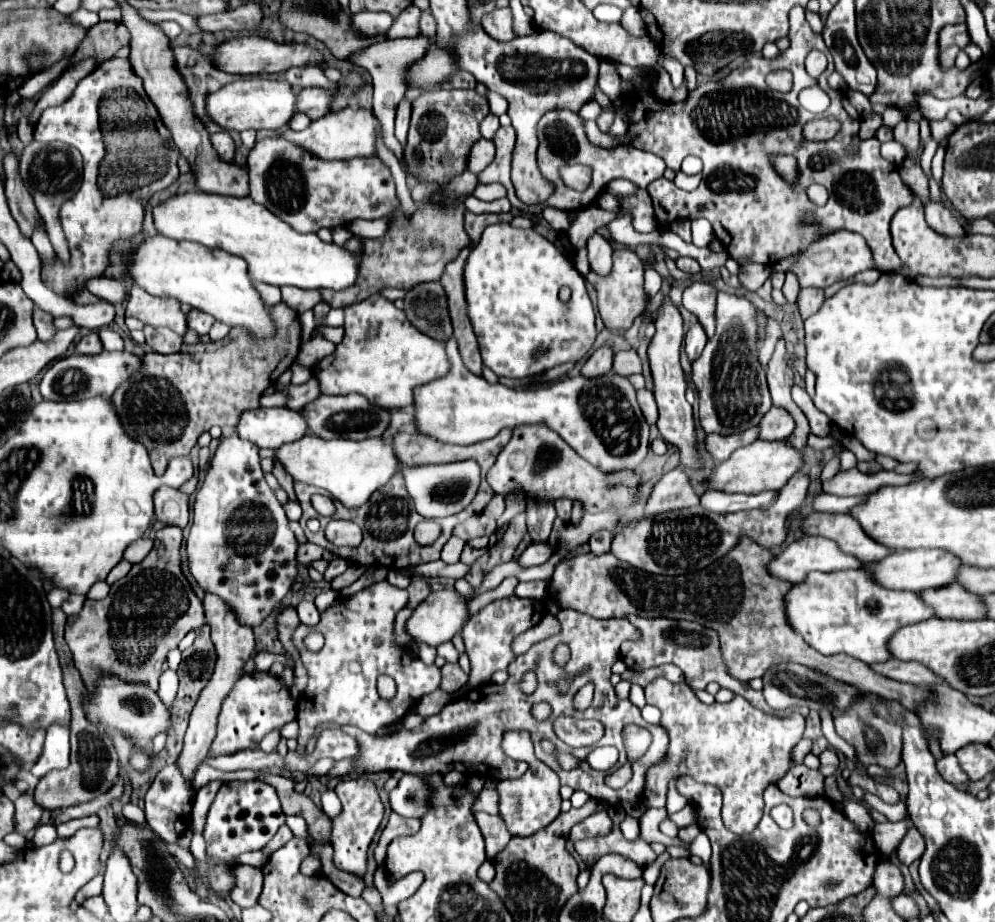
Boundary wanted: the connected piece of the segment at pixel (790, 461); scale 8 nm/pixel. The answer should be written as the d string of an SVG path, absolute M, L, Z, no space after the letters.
M755 440L751 446L743 446L731 454L729 460L711 468L711 478L703 484L707 490L757 494L759 490L781 490L785 482L803 466L803 452L795 450L787 442L763 442Z

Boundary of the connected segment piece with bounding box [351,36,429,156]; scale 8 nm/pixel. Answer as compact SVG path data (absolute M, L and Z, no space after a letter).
M417 36L417 38L397 38L397 40L383 40L383 42L375 42L375 46L367 46L367 50L363 50L363 54L355 54L355 58L351 58L351 64L357 64L361 68L365 68L371 78L373 78L373 112L379 118L381 126L383 126L383 142L389 150L393 150L397 156L401 156L401 144L397 142L395 134L393 134L393 122L395 122L395 108L401 102L401 98L405 96L407 84L407 66L413 64L415 60L419 60L429 48L429 40L425 36Z

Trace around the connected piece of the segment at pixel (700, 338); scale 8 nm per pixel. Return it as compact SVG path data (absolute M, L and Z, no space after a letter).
M695 322L687 336L685 336L685 354L687 354L687 360L693 362L695 358L699 358L699 354L703 352L705 348L705 342L707 342L707 334L703 330L703 326L699 322Z

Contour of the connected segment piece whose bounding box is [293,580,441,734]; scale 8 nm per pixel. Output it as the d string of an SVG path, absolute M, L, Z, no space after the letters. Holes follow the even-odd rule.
M383 580L351 598L337 598L335 604L321 614L321 622L313 628L325 636L325 646L319 652L305 648L305 624L295 630L293 640L309 672L307 698L299 698L297 702L297 722L303 730L305 726L333 726L333 720L343 720L343 726L357 726L363 732L377 734L383 726L395 726L421 696L439 688L441 670L437 666L425 666L405 648L393 644L393 620L405 604L407 590L395 588ZM381 674L387 674L397 682L397 694L391 700L383 700L377 694L377 678Z

